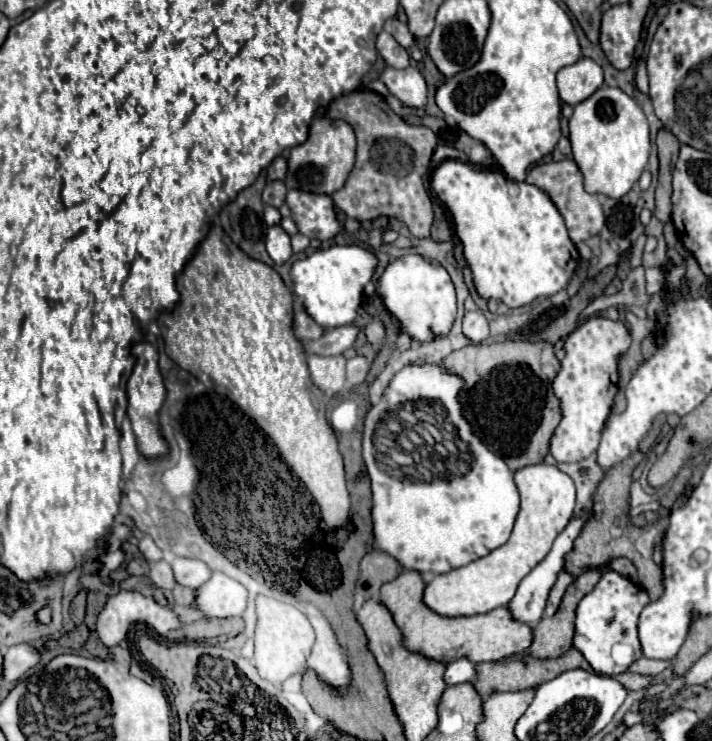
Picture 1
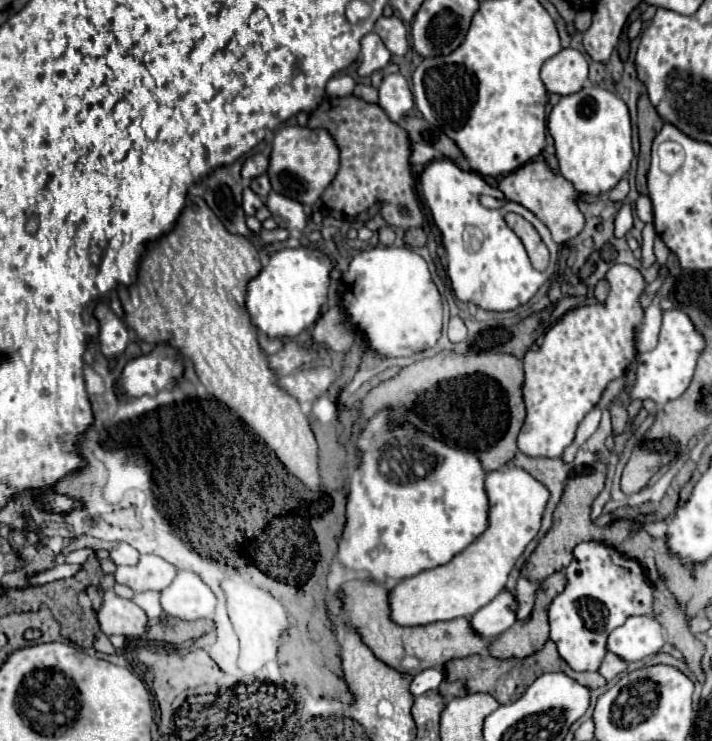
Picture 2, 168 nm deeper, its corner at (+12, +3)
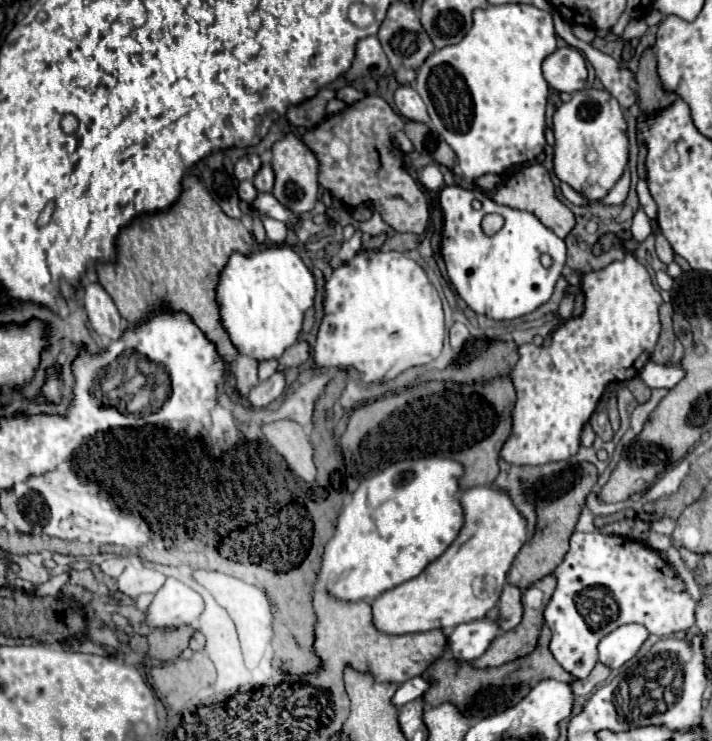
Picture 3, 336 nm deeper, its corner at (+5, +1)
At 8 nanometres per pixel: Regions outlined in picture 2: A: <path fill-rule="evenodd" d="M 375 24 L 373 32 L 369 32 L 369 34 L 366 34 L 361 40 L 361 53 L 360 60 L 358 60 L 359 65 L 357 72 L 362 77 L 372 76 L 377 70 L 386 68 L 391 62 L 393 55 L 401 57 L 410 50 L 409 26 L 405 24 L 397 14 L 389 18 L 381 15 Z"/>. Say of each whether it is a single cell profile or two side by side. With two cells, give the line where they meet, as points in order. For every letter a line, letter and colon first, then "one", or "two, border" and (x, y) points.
A: two, border (373, 32), (381, 39), (392, 55)

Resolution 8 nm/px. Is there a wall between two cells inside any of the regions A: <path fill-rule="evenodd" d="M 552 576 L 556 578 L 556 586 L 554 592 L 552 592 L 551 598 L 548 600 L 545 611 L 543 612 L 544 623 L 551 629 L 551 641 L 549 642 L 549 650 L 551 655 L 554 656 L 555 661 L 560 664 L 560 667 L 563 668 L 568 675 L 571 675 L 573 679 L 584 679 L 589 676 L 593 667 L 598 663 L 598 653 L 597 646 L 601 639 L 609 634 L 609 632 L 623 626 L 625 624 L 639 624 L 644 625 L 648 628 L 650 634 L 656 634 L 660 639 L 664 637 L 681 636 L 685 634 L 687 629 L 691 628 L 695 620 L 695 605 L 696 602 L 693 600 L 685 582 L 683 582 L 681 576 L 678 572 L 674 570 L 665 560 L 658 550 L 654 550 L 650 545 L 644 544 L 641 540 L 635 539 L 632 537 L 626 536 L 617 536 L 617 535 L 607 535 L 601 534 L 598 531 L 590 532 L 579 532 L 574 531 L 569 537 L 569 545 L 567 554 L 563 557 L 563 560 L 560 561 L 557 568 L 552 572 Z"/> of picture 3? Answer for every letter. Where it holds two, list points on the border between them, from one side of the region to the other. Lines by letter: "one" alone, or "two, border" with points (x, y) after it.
A: one

